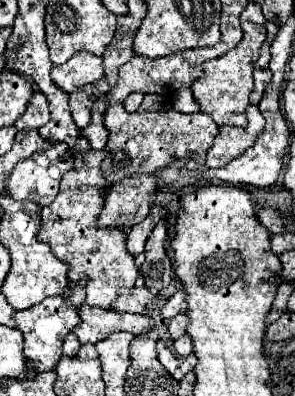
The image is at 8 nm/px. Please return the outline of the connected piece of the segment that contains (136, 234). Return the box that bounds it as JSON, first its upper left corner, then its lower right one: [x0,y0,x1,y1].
[126,207,164,257]

